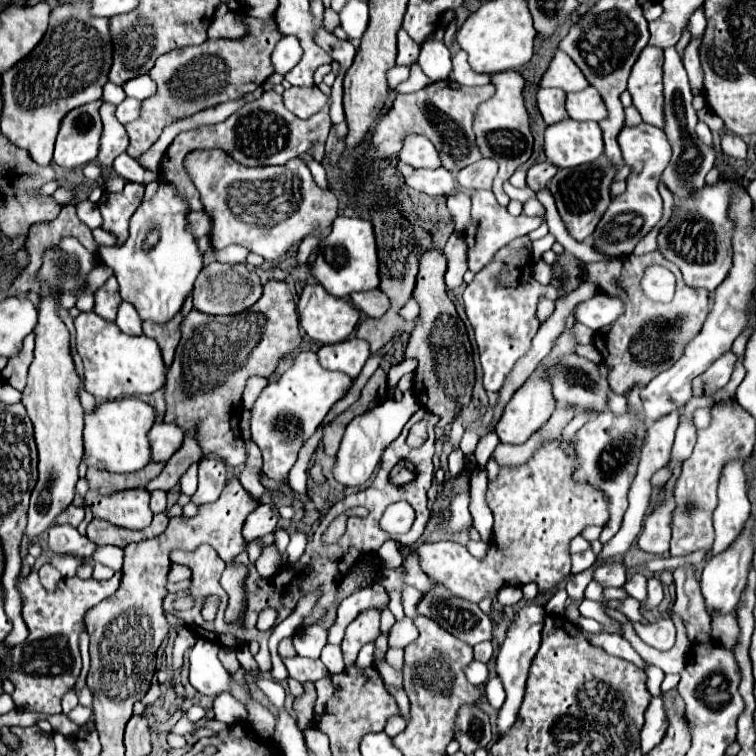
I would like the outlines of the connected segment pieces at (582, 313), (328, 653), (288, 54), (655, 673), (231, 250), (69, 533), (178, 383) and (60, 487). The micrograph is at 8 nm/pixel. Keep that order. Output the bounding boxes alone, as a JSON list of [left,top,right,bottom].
[[574,294,622,330],[320,644,346,672],[272,36,302,76],[644,662,664,696],[216,246,248,262],[48,526,98,558],[164,280,302,466],[22,286,84,540]]

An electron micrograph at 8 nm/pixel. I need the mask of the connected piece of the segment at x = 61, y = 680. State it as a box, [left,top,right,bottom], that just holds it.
[10,572,122,716]

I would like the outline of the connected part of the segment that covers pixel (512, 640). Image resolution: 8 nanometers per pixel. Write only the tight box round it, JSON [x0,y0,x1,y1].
[496,604,544,736]

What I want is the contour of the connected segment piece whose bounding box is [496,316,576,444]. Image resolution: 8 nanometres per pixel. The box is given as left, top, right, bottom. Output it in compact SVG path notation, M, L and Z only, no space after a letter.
M570 316L570 318L568 318L568 328L566 328L566 332L558 338L558 344L554 344L550 356L536 368L536 372L528 378L528 382L526 382L524 386L520 386L520 388L514 392L512 400L506 404L504 414L502 414L502 418L498 420L498 424L496 424L496 434L498 434L498 438L500 438L502 444L524 444L524 442L552 416L552 412L554 412L554 398L552 398L550 382L548 382L548 368L558 360L558 356L564 356L564 354L572 354L572 352L574 352L576 340L574 340L572 334L570 334L574 322L576 322L576 320Z

